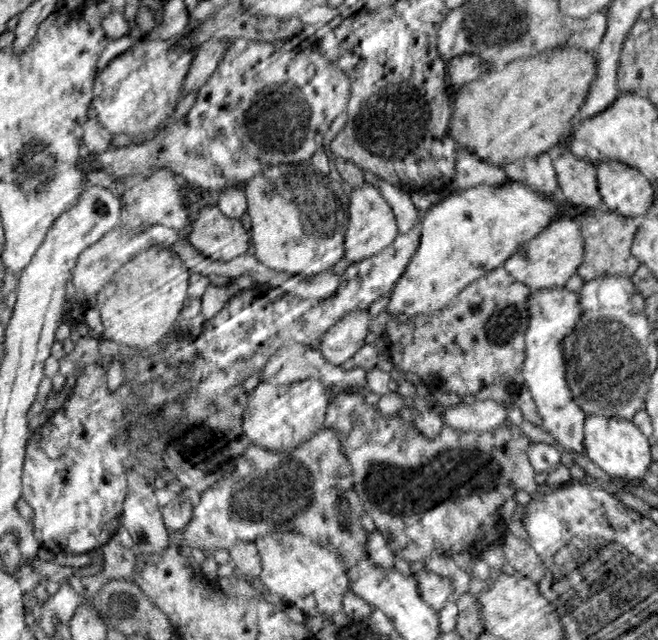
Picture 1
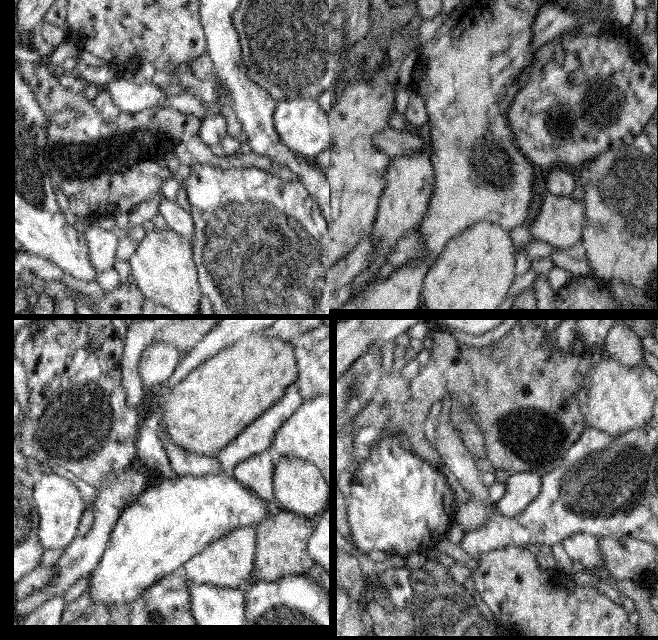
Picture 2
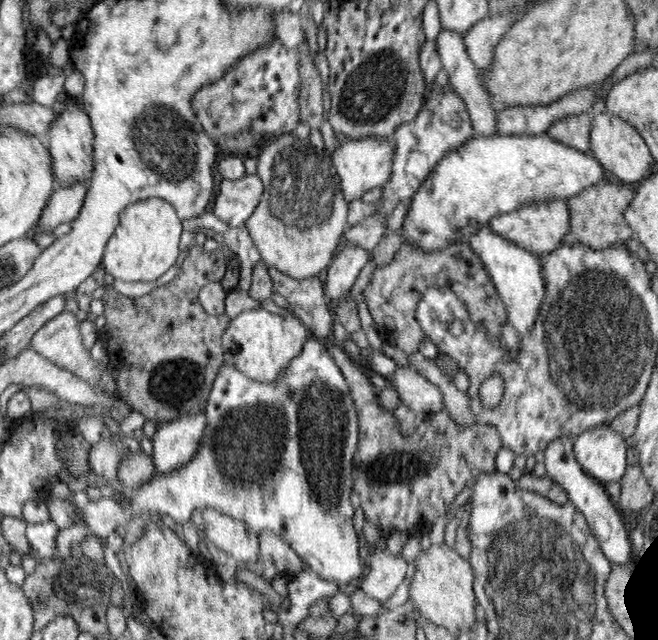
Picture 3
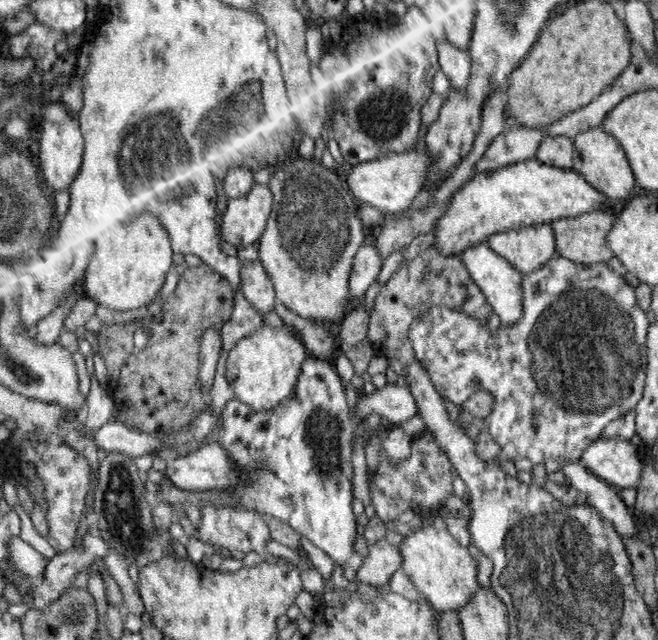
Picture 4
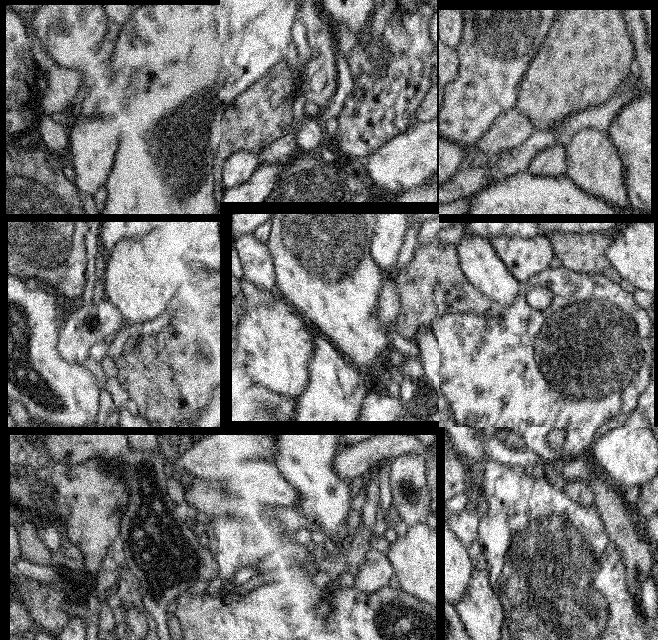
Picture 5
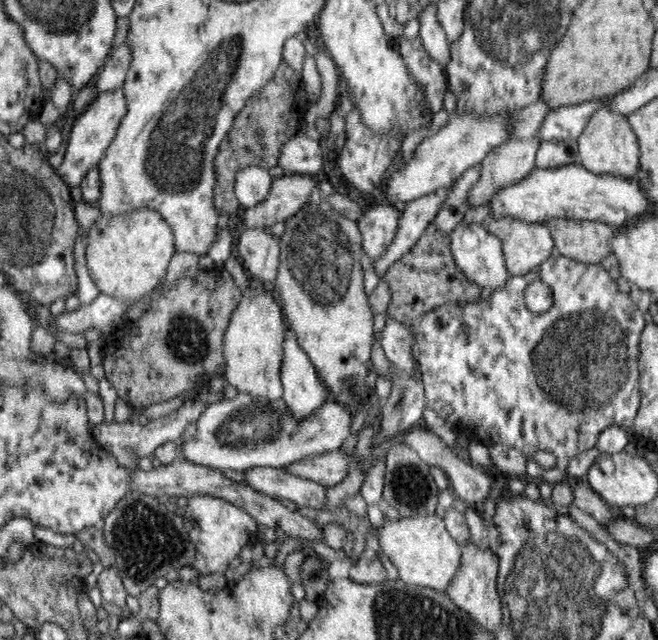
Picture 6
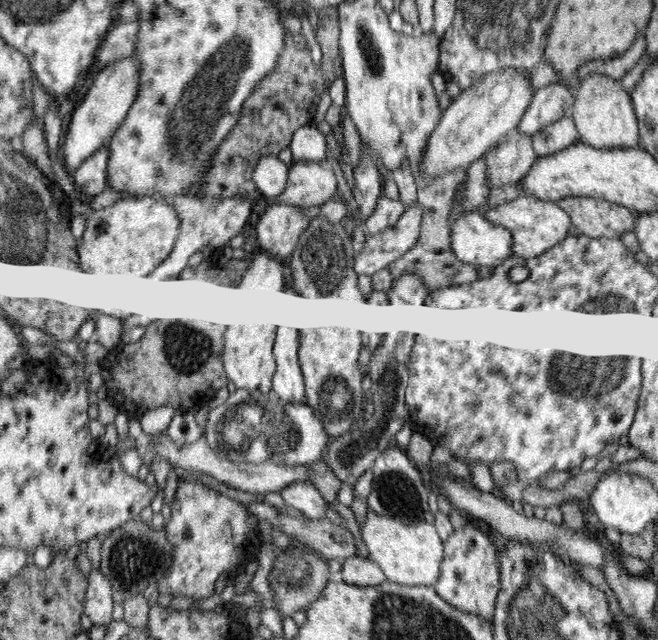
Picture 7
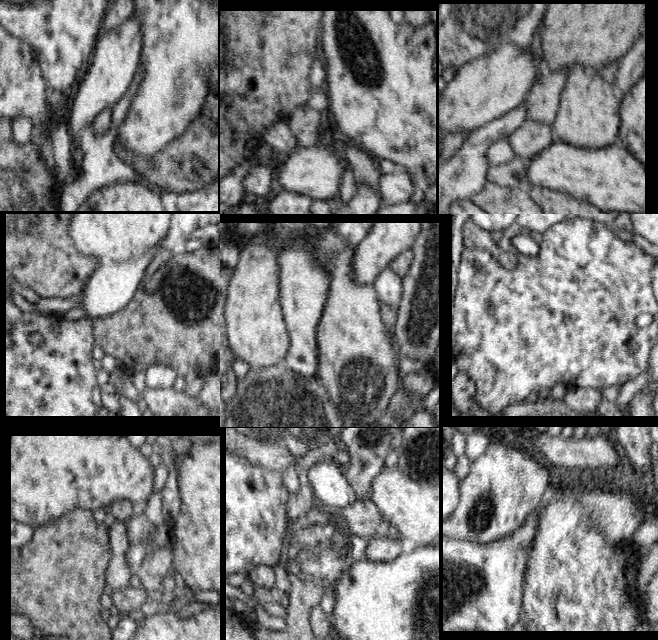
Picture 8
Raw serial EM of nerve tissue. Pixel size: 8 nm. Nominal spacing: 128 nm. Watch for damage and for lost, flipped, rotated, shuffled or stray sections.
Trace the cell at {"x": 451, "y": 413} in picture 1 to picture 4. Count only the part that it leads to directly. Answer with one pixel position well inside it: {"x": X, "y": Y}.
{"x": 395, "y": 403}

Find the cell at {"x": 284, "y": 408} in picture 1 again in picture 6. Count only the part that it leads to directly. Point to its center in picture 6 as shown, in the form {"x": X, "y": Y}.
{"x": 253, "y": 345}

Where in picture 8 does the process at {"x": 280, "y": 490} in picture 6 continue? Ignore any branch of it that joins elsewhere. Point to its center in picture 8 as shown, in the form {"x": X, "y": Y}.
{"x": 331, "y": 487}

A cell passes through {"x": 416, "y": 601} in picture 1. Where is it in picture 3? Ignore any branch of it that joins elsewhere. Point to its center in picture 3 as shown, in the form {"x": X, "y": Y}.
{"x": 290, "y": 456}

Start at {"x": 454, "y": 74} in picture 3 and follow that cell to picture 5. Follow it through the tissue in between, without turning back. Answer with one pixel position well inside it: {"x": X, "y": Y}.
{"x": 444, "y": 61}

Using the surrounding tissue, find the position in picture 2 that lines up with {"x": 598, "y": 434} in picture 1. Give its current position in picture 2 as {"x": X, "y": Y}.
{"x": 283, "y": 109}

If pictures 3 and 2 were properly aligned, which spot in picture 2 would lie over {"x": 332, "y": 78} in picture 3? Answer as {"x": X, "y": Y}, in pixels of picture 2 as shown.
{"x": 29, "y": 411}

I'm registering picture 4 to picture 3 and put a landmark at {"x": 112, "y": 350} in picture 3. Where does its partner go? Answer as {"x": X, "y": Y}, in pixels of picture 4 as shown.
{"x": 110, "y": 389}

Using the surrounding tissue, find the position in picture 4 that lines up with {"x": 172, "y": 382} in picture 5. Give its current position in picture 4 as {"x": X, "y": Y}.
{"x": 149, "y": 361}

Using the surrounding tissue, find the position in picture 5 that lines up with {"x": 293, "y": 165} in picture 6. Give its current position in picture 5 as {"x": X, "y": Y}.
{"x": 287, "y": 146}

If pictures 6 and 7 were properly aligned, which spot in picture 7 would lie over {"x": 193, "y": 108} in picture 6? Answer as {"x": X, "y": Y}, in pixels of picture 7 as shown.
{"x": 204, "y": 94}

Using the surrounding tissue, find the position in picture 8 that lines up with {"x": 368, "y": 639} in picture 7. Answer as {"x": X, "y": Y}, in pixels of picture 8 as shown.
{"x": 392, "y": 612}

